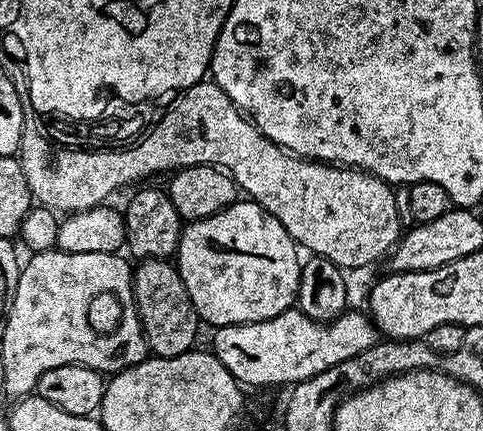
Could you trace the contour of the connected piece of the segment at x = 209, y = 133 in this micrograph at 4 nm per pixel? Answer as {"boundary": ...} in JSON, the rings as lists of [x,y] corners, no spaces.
{"boundary":[[[213,80],[200,81],[197,84],[195,84],[195,86],[193,86],[192,88],[188,88],[187,90],[183,91],[182,95],[180,96],[180,101],[178,102],[178,110],[175,110],[174,114],[170,114],[169,118],[166,118],[165,122],[162,122],[162,125],[158,128],[158,130],[156,130],[154,132],[153,137],[149,137],[148,141],[142,143],[142,146],[138,146],[138,150],[132,150],[130,153],[96,154],[95,152],[93,152],[93,150],[71,150],[69,148],[63,148],[63,150],[61,150],[60,147],[53,146],[53,144],[50,143],[49,140],[45,138],[44,135],[42,135],[42,130],[40,127],[38,127],[38,122],[40,122],[40,116],[32,108],[32,100],[30,99],[29,96],[23,97],[23,99],[22,99],[22,111],[24,112],[24,128],[22,129],[22,143],[20,144],[20,148],[18,149],[18,154],[20,155],[20,161],[22,164],[22,171],[24,172],[24,180],[28,180],[28,188],[30,189],[31,199],[33,199],[33,201],[35,203],[37,203],[37,205],[46,206],[48,209],[55,211],[55,212],[73,212],[75,210],[87,210],[88,208],[92,208],[93,206],[101,206],[101,205],[103,205],[103,203],[105,203],[107,201],[107,199],[109,199],[106,197],[108,197],[109,194],[116,193],[117,190],[121,188],[121,186],[130,186],[131,185],[130,187],[133,187],[135,184],[138,184],[138,183],[133,184],[133,182],[138,182],[141,180],[141,178],[148,177],[149,174],[162,174],[165,172],[166,169],[170,169],[170,172],[177,172],[177,171],[181,170],[182,167],[184,167],[184,166],[216,166],[216,167],[219,167],[219,168],[225,170],[226,173],[229,174],[230,177],[234,179],[234,185],[238,187],[239,191],[241,191],[241,193],[243,195],[245,195],[245,197],[247,199],[258,202],[260,205],[262,205],[262,207],[264,207],[265,210],[268,211],[269,214],[271,214],[272,216],[276,216],[276,220],[280,220],[280,224],[284,224],[284,228],[286,229],[286,231],[289,232],[290,235],[292,235],[295,243],[297,243],[297,245],[299,247],[301,247],[301,249],[303,251],[309,252],[311,255],[318,255],[320,257],[326,257],[328,260],[334,261],[337,266],[342,268],[343,271],[350,272],[350,270],[360,269],[361,266],[370,266],[373,264],[373,262],[380,261],[381,258],[383,261],[383,259],[385,259],[387,257],[387,255],[389,255],[390,251],[394,249],[394,245],[397,244],[399,238],[401,238],[404,233],[404,225],[402,226],[402,218],[400,215],[398,215],[398,206],[399,206],[399,210],[400,210],[400,202],[399,202],[399,199],[398,199],[398,202],[396,199],[394,199],[395,191],[392,189],[390,183],[383,180],[383,178],[377,178],[377,176],[375,174],[367,174],[365,170],[355,170],[349,166],[340,166],[340,165],[331,164],[328,162],[315,162],[315,161],[308,159],[308,158],[299,158],[297,154],[291,154],[290,151],[285,150],[282,146],[277,146],[275,144],[275,142],[273,142],[272,140],[268,140],[268,136],[264,136],[263,134],[261,134],[261,132],[258,131],[257,126],[255,126],[254,123],[250,121],[250,119],[249,119],[249,117],[247,117],[247,115],[243,114],[242,111],[239,110],[237,106],[235,106],[233,100],[230,99],[230,97],[227,96],[227,94],[225,94],[225,92],[223,92],[220,89],[220,87],[218,87],[218,85],[216,85],[216,83]]]}

